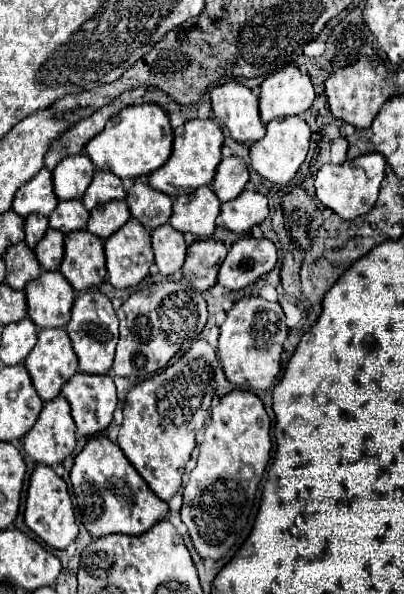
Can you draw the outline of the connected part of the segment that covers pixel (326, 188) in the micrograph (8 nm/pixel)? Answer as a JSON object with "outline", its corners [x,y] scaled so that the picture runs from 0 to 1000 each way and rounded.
{"outline":[[[908,258],[899,264],[854,271],[844,278],[819,278],[819,274],[800,278],[785,288],[785,301],[780,301],[785,335],[804,348],[829,355],[844,369],[879,369],[908,359],[928,345],[943,305],[953,298],[953,285],[958,285],[958,271],[943,258]]]}

